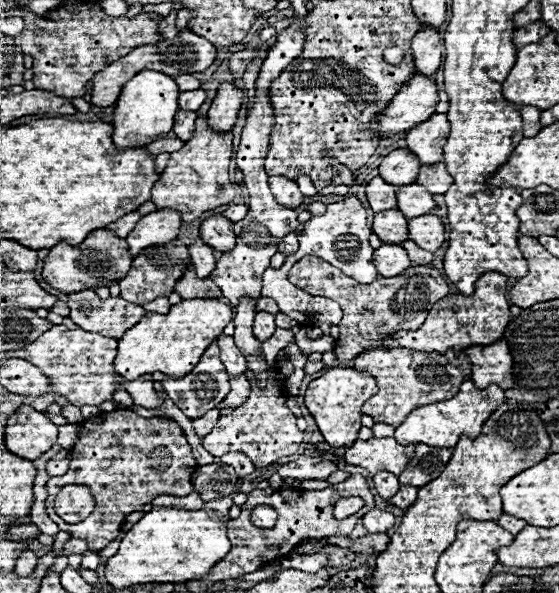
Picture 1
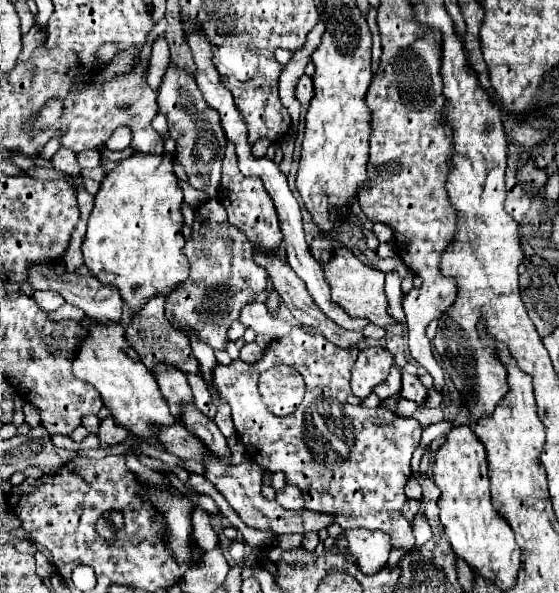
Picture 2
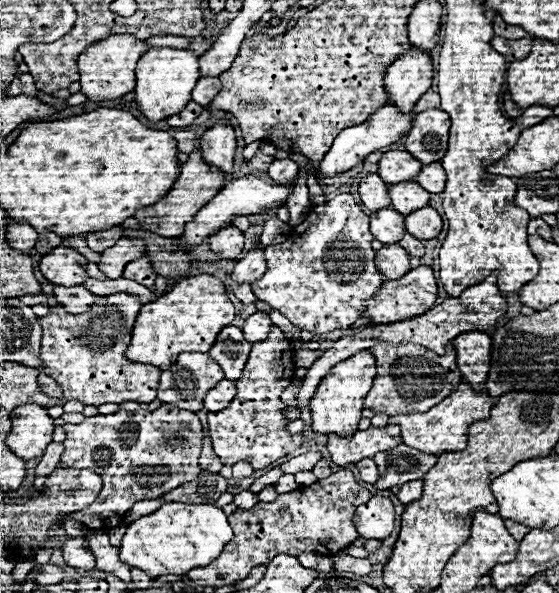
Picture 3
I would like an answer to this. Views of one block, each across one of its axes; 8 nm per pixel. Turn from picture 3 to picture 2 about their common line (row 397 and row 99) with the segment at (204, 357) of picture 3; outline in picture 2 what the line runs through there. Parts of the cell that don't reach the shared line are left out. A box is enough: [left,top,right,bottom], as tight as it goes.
[158,66,226,196]

